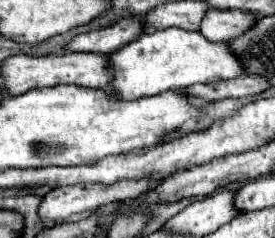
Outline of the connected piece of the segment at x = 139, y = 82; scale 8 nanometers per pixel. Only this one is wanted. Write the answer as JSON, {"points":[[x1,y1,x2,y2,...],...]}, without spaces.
{"points":[[166,28,152,34,144,32,144,36,138,36,138,40,112,54,110,60,114,70,114,92,126,100,160,94,172,88,188,88,198,82,210,84,246,74,242,60,230,52,226,42,210,42,200,32,186,32,182,28]]}

